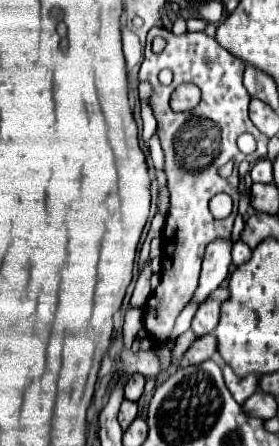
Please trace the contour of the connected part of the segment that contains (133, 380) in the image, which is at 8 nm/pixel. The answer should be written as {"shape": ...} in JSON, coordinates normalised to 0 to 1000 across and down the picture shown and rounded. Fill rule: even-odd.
{"shape":[[[498,836],[470,841],[462,854],[455,854],[448,895],[462,895],[462,899],[491,899],[491,895],[505,890],[505,881],[513,881],[513,863],[520,863],[520,845],[513,845],[513,841],[498,841]]]}

